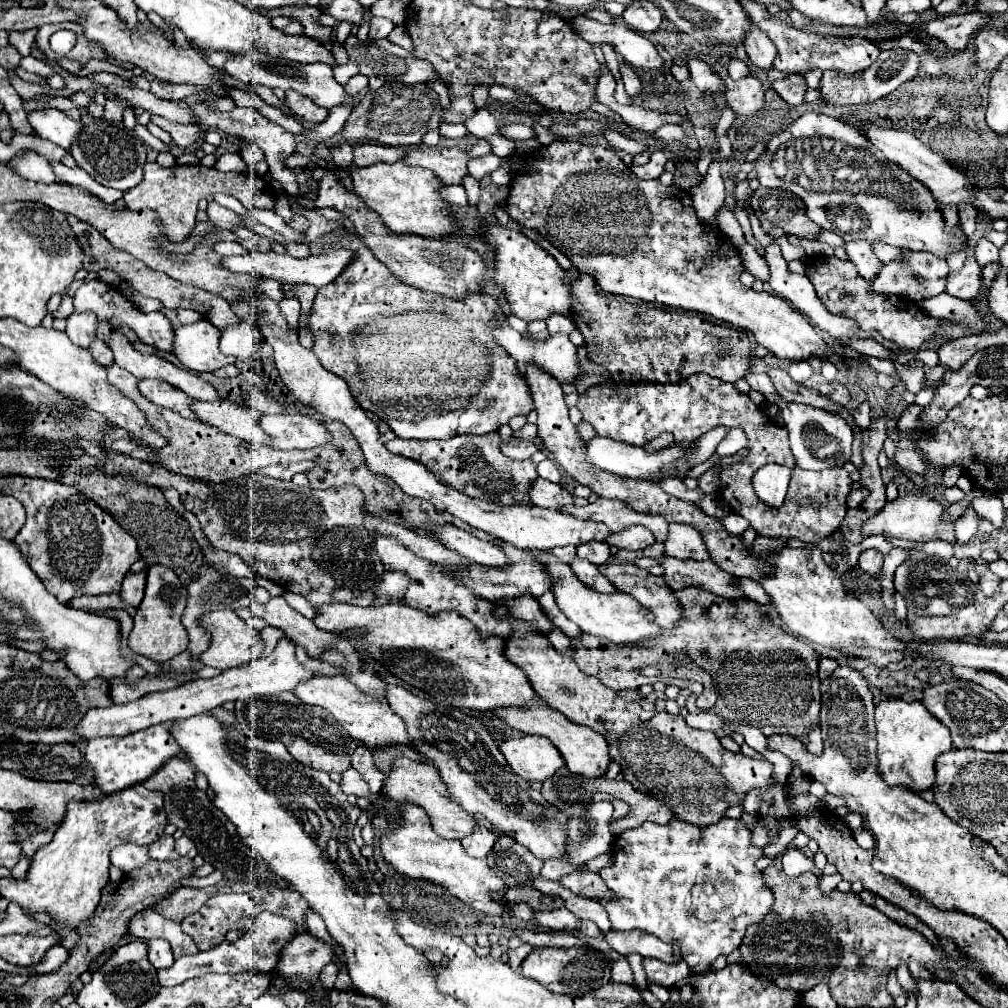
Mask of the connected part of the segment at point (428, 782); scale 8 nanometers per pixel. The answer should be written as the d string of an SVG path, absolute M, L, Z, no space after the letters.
M399 758L395 760L391 774L385 776L385 784L383 790L387 792L387 796L395 802L409 802L409 804L417 804L421 806L433 824L433 830L441 836L441 838L457 838L461 840L461 836L467 836L469 832L473 832L473 828L477 828L477 818L469 812L465 812L451 796L449 790L445 788L445 782L441 780L437 768L431 762L415 762L409 758Z

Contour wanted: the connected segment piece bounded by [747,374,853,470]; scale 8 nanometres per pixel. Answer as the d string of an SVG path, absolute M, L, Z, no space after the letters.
M767 374L747 376L747 382L753 386L753 390L761 392L769 404L779 406L781 416L785 420L785 428L789 430L791 450L793 450L793 456L795 456L795 462L799 468L803 468L803 470L825 470L825 468L843 466L849 460L853 432L841 416L837 416L833 412L819 410L819 408L805 406L805 404L795 404L795 402L783 400Z

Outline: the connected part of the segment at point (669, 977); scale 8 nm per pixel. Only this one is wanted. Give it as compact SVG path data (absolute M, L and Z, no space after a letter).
M645 958L643 966L645 966L645 972L647 972L647 978L655 984L665 986L665 988L671 988L675 982L683 980L689 974L689 966L683 960L677 962L677 964L665 964L661 960Z

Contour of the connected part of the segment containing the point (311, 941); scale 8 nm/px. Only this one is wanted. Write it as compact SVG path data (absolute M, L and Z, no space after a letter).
M305 930L285 946L275 972L289 978L299 978L299 986L307 988L307 980L315 982L319 978L321 968L331 960L333 946Z

